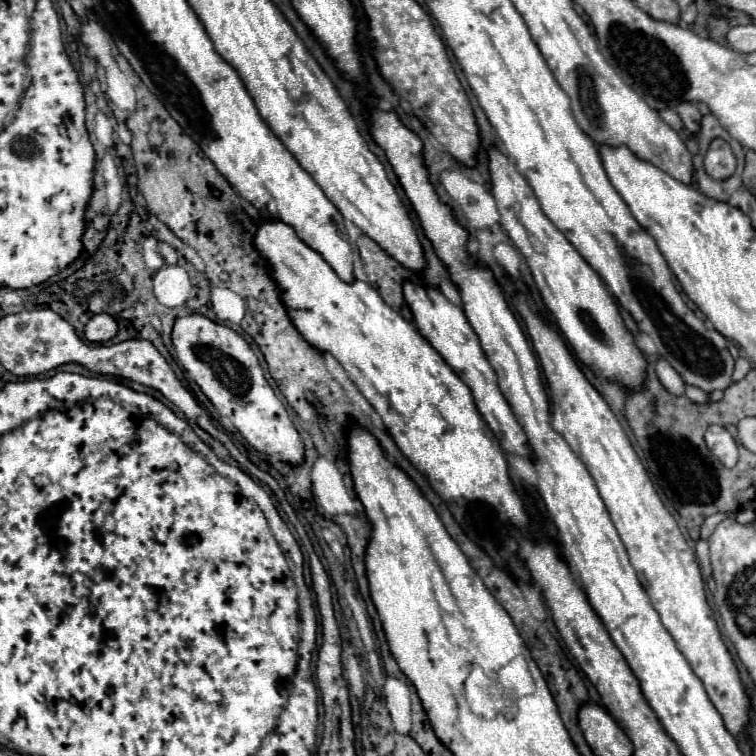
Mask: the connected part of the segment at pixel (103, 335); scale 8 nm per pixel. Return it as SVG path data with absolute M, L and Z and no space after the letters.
M99 313L97 317L91 317L91 321L85 325L85 337L93 343L109 341L117 335L117 321L109 317L107 313Z

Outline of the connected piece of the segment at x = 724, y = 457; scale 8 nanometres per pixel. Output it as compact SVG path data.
M709 427L705 431L705 445L727 469L737 463L737 443L725 427Z

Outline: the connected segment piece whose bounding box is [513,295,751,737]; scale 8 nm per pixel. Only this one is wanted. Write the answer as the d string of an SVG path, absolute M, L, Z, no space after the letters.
M517 295L513 303L525 321L549 385L553 399L553 429L565 437L575 455L587 465L653 609L659 613L661 623L675 639L677 649L689 661L693 673L703 681L705 691L715 709L721 713L727 731L733 737L739 737L751 721L751 695L745 689L735 661L721 639L717 621L705 597L705 585L695 553L679 531L675 517L665 509L661 497L657 495L621 423L597 389L585 379L563 339L551 325L537 319L523 295Z

